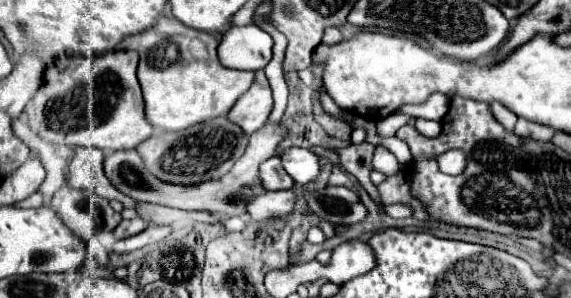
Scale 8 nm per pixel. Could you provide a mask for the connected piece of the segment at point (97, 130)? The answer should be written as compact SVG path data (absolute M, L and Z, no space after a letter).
M111 51L99 57L59 57L45 71L45 85L25 111L29 127L49 143L85 145L101 151L135 149L153 135L137 81L137 53Z

